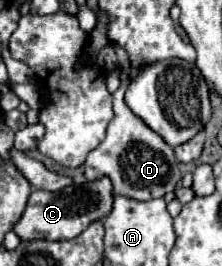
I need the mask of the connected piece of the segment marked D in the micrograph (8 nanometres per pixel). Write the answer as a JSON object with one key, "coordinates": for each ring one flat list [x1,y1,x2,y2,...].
{"coordinates":[[129,80,123,81,119,90,113,94,115,116,107,126,105,140,85,160,85,178,89,182,95,182,107,176,113,184,113,192,125,198,133,200,161,198,167,192,175,190,175,184,181,180,181,170,175,160,173,148,159,134,147,128,123,102,123,94,129,84]]}

